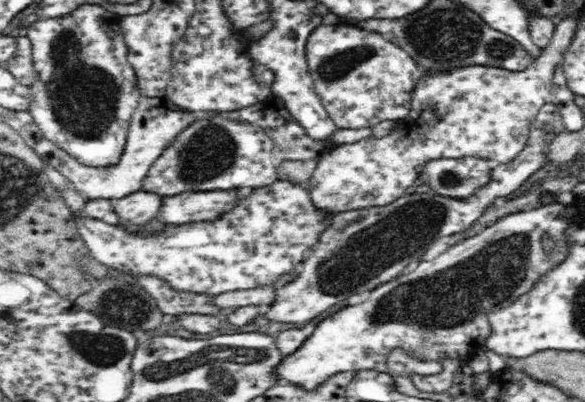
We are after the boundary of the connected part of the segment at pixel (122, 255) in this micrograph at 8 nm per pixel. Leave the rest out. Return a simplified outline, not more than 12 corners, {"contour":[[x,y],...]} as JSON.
{"contour":[[280,180],[155,236],[71,213],[111,273],[214,296],[299,268],[328,228]]}

